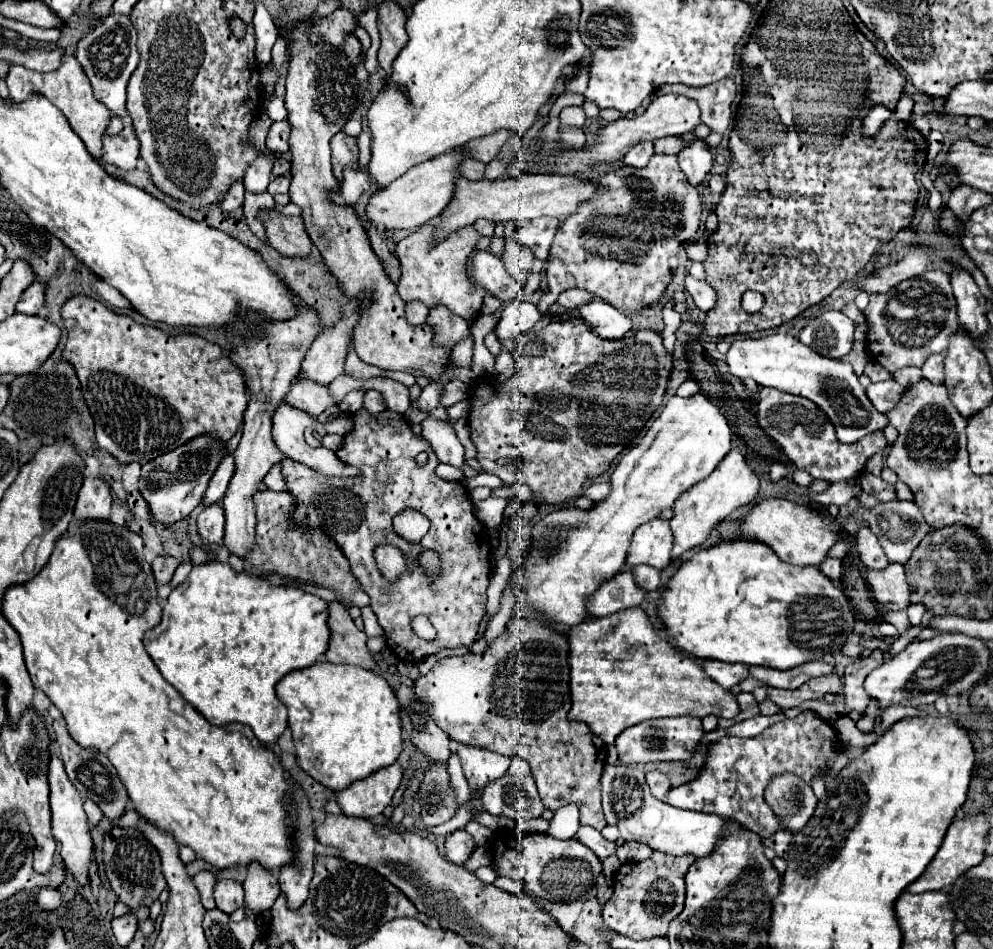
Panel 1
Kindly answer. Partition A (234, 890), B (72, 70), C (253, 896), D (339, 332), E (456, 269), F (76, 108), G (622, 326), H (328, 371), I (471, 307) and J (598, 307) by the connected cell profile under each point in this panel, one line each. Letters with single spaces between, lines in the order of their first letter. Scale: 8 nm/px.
A
B F
C
D H
E I
G J

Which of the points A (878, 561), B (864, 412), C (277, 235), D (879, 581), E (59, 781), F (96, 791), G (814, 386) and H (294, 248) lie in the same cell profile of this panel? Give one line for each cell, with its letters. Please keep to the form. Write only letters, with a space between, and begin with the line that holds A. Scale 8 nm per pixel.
A
B G
C H
D
E
F

